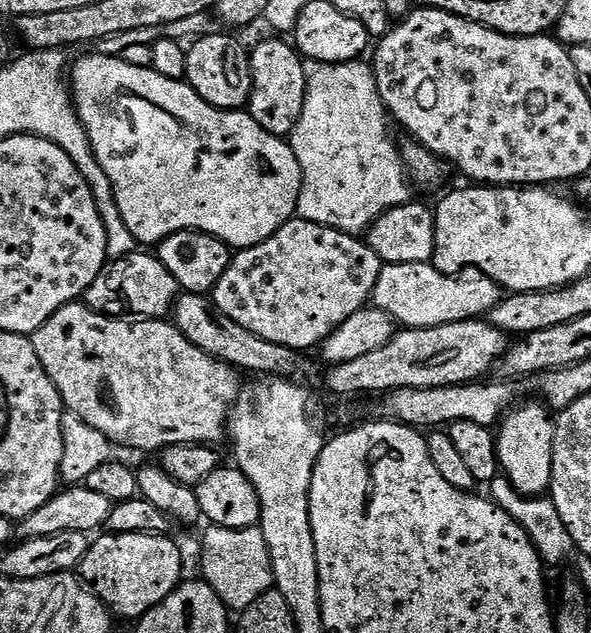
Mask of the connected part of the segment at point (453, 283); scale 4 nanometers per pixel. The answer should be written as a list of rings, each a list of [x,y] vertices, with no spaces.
[[[433,263],[383,264],[380,278],[374,287],[372,304],[382,312],[387,312],[402,328],[431,328],[485,317],[502,301],[503,295],[504,289],[479,268],[465,268],[457,276],[449,276],[434,267]]]

